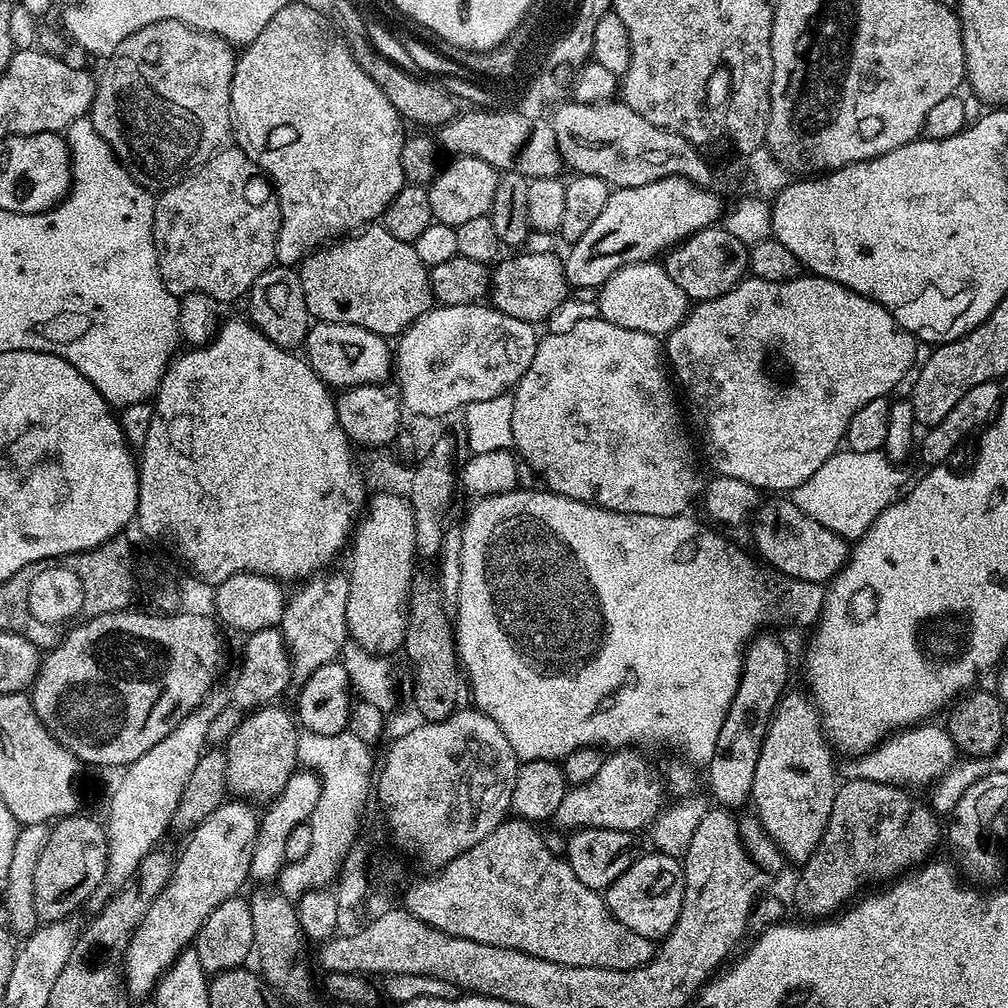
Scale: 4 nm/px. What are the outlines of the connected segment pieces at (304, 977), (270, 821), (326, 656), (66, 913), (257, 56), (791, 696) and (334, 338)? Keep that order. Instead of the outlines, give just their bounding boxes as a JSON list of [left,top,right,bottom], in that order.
[[248,886,312,1002],[250,770,320,881],[278,571,349,682],[34,814,108,921],[232,2,406,266],[752,691,838,866],[306,322,394,390]]

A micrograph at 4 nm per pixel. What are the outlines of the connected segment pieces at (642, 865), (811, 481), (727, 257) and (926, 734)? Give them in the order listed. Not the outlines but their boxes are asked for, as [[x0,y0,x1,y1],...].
[[603,850,684,942],[790,450,902,542],[663,226,749,301],[847,722,958,786]]

